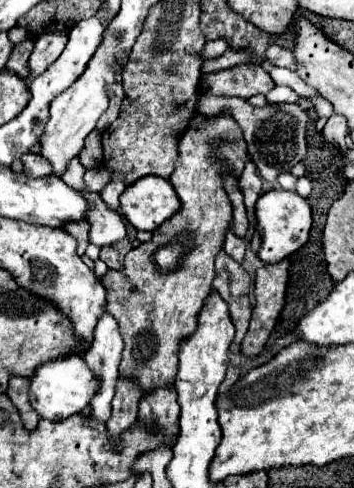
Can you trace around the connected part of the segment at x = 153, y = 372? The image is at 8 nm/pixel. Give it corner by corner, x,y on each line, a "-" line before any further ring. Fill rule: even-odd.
227,112
217,114
217,116
205,116
199,128
191,128
189,132
185,132
185,136
181,138
181,144
179,144
177,168
175,168
173,176
169,178
169,182
173,184
173,188
181,200
181,210
175,212
167,222
163,222
163,226
159,226
153,232
153,238
149,242
133,248
125,256
123,270
119,270
119,272
109,270
101,278
103,286
107,288
107,312
119,322
119,330
121,330
121,336
125,342
123,360
119,364
119,374
123,378
133,380
141,388
143,396
157,388
171,388
175,382
177,368
179,368
179,346
197,328
199,310
203,308
205,298
211,294
211,284
215,278
215,266
213,266
215,256
223,248
225,234
231,226
231,202
223,188
225,174
231,172
235,178
239,178
245,170
247,158
249,158
249,154
247,154
247,146
243,140
243,132
241,132
237,120
-
187,234
191,234
193,246
181,260
181,266
175,272
159,270
151,260
155,250
165,244
177,242
179,238
183,238

